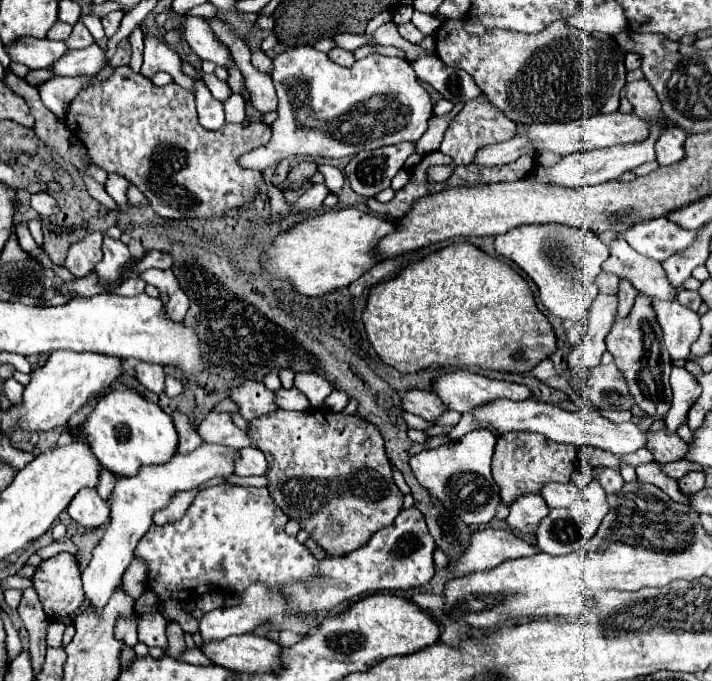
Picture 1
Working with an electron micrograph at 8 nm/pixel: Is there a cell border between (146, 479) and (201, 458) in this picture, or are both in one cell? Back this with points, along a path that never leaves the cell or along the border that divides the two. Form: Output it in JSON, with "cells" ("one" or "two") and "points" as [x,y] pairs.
{"cells":"one","points":[[173,479]]}

